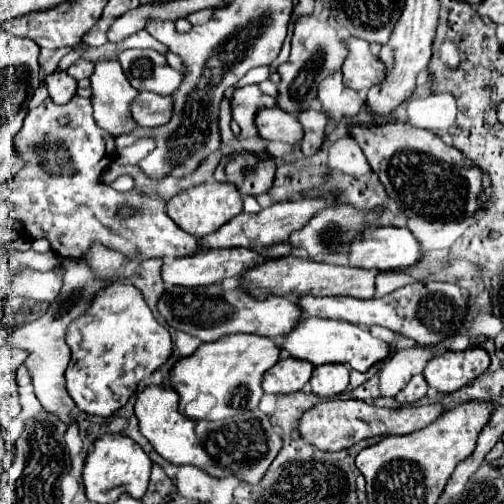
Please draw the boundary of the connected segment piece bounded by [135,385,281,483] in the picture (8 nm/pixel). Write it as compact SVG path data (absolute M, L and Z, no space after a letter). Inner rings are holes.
M165 385L145 387L135 401L135 415L141 433L161 457L173 465L195 465L217 479L235 475L247 483L257 483L281 449L281 437L263 411L253 409L223 421L195 421L179 413L179 395Z

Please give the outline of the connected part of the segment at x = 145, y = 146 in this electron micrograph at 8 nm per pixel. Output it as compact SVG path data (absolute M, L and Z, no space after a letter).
M141 139L135 145L121 149L117 153L117 163L119 165L137 165L149 151L153 151L153 147L155 147L155 143L151 139Z

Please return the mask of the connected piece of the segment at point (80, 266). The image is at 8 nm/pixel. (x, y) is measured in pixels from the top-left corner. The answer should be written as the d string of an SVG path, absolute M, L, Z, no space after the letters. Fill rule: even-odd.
M63 259L63 267L65 267L63 287L61 287L59 295L53 299L53 303L49 305L47 313L41 315L37 321L31 321L29 325L17 329L11 335L9 343L13 347L25 349L29 353L27 359L25 359L25 367L31 373L31 379L33 379L33 385L35 385L35 395L41 401L43 409L57 413L57 417L63 417L63 421L67 421L69 411L73 407L73 399L69 397L69 393L65 389L65 377L63 377L63 373L69 365L69 347L65 343L67 327L71 325L71 321L75 321L77 317L87 313L87 309L91 307L91 301L95 299L95 295L101 289L113 285L115 281L97 277L95 271L89 267L89 263L83 261L83 259L79 259L79 261Z

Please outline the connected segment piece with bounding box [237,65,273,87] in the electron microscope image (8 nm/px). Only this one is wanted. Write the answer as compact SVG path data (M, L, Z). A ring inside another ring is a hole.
M265 65L265 67L257 67L257 69L251 69L251 71L249 71L249 73L247 73L239 83L237 83L237 87L253 85L253 83L261 83L261 81L269 79L271 73L273 73L273 69L271 69L269 65Z

